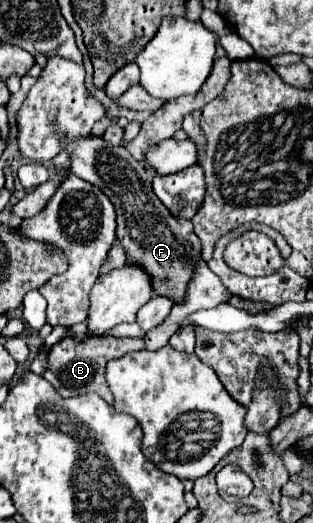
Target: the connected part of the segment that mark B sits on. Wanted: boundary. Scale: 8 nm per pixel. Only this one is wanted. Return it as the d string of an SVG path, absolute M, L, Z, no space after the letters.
M64 337L58 341L48 355L48 371L44 377L56 387L56 391L62 397L72 397L72 395L84 395L84 393L98 393L106 403L112 403L114 397L108 389L106 383L106 363L112 359L118 359L130 351L140 351L144 349L144 341L140 337Z

